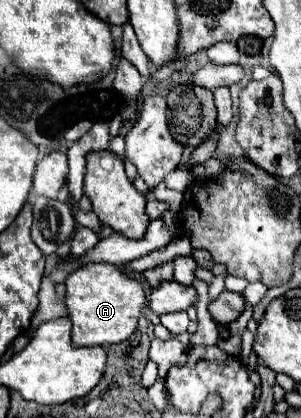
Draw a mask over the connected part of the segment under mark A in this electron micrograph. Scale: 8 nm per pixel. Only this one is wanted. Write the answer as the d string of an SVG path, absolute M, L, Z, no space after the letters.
M99 262L99 264L85 264L71 272L65 280L67 296L65 304L69 310L69 318L73 322L71 340L73 346L111 346L127 340L135 326L137 318L141 316L147 296L143 286L137 280L131 280L121 272L117 266Z

